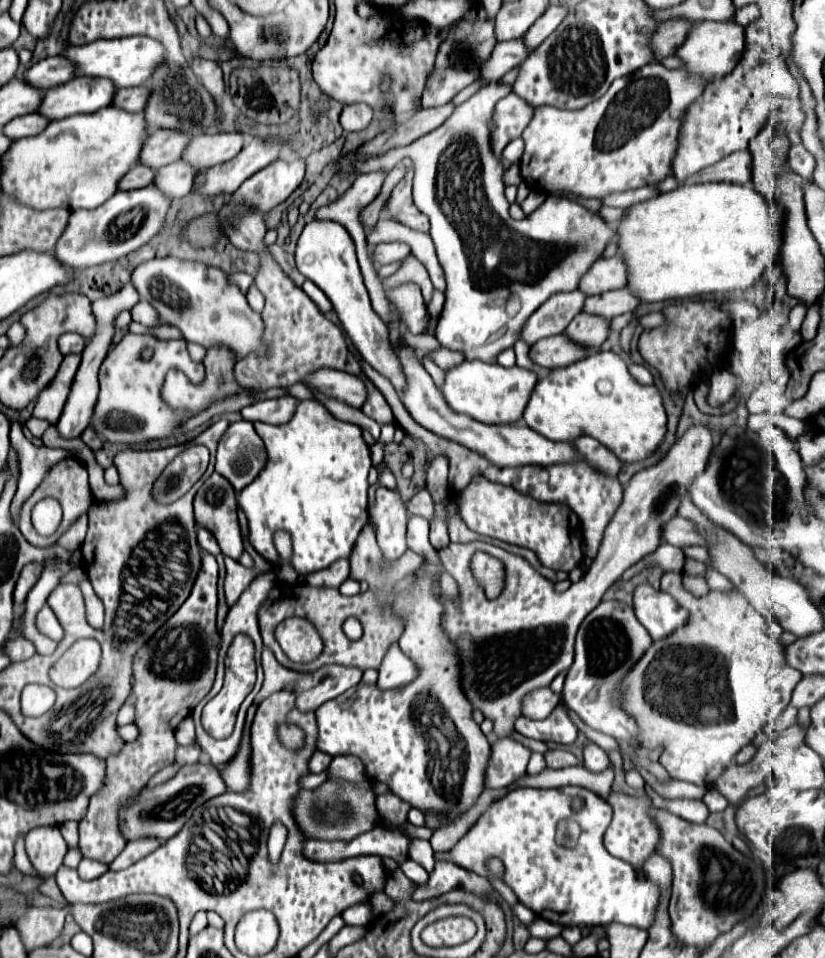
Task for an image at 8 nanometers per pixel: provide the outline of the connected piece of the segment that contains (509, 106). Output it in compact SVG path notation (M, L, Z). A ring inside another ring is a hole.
M513 92L497 104L495 116L493 116L491 146L499 158L501 158L503 148L511 140L515 140L523 134L523 130L527 128L527 124L533 118L533 110L535 108L531 108L525 100L519 100L519 96L515 96Z

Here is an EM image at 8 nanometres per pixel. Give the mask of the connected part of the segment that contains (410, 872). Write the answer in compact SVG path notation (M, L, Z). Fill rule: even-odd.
M405 860L405 862L401 864L401 870L403 870L403 874L405 874L409 880L413 880L413 882L417 882L417 884L423 884L423 882L429 878L429 874L425 872L425 868L419 866L419 864L413 862L413 860Z

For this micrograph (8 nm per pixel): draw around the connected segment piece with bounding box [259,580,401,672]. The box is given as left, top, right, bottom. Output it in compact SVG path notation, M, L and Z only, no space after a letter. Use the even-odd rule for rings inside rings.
M277 580L271 588L271 594L267 594L267 600L259 606L259 630L261 630L261 638L263 638L263 644L275 654L275 658L291 668L291 670L297 670L297 672L315 672L317 668L321 668L323 664L343 664L343 666L357 666L361 670L367 670L367 668L379 668L389 644L393 642L395 634L399 634L399 626L395 624L395 618L393 614L389 614L389 610L385 612L385 618L381 618L381 614L377 612L375 608L377 600L373 596L371 590L367 590L365 594L359 594L359 596L341 596L335 588L311 588L307 586L305 582L295 582L293 586L289 586L287 582L283 580ZM289 616L299 616L299 618L305 618L309 620L311 624L315 624L319 636L325 640L325 650L323 654L319 654L315 660L311 662L291 662L281 646L277 644L275 636L273 636L273 630L279 622L283 622L285 618ZM349 616L355 616L361 626L363 626L363 636L353 642L349 640L345 634L343 634L343 622L349 618Z

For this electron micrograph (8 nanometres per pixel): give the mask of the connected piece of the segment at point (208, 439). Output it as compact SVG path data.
M219 420L219 422L215 422L213 426L209 426L205 432L201 432L201 434L193 440L193 444L203 444L203 446L207 446L207 448L211 450L211 464L209 464L209 470L207 470L205 478L213 472L213 464L215 464L215 448L217 448L219 438L221 438L223 432L227 430L227 426L229 426L227 420Z

